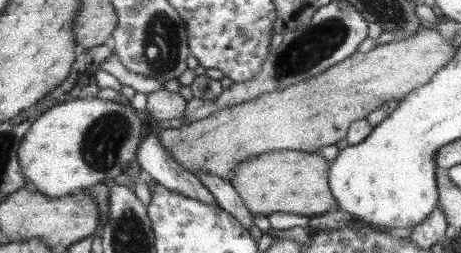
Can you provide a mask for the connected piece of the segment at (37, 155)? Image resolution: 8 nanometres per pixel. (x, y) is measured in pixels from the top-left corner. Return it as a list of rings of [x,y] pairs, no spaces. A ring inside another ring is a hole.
[[[97,97],[52,106],[28,128],[18,150],[27,185],[47,197],[63,197],[122,175],[144,137],[144,122],[128,105]]]

